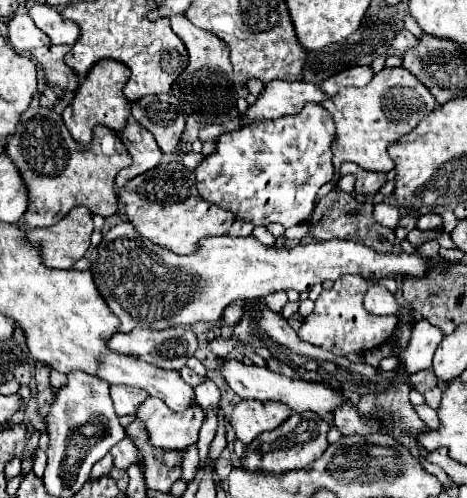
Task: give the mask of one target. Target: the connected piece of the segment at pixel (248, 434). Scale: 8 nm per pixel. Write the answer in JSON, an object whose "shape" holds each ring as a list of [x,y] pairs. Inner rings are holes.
{"shape":[[[239,401],[231,411],[231,425],[237,439],[249,445],[259,433],[279,427],[291,413],[291,407],[275,401]]]}

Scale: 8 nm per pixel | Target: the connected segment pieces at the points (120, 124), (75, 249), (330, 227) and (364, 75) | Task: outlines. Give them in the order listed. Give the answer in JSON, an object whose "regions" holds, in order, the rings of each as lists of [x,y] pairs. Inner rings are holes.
{"regions":[[[[103,59],[103,63],[97,63],[89,71],[87,79],[81,81],[79,91],[75,91],[73,103],[63,111],[63,121],[77,143],[89,145],[93,141],[93,127],[97,125],[103,125],[115,133],[121,133],[125,129],[125,125],[131,119],[131,101],[123,95],[123,87],[127,79],[129,79],[129,71],[127,67],[123,67],[123,63]]],[[[87,207],[71,209],[55,227],[27,229],[27,239],[41,253],[41,263],[49,269],[71,269],[89,249],[93,221]]],[[[333,189],[331,193],[327,193],[317,209],[315,209],[315,215],[313,219],[309,221],[309,227],[311,227],[311,237],[317,239],[317,241],[327,241],[327,239],[351,239],[351,241],[357,241],[357,243],[365,243],[367,247],[375,249],[375,251],[383,251],[383,253],[391,253],[391,251],[401,251],[401,245],[399,245],[399,239],[395,237],[395,231],[393,229],[387,229],[383,225],[379,225],[375,219],[373,219],[373,205],[371,203],[365,203],[365,205],[359,205],[355,201],[353,195],[347,193],[347,197],[341,201],[341,191],[339,189]]],[[[369,65],[351,67],[351,69],[345,69],[345,71],[329,77],[327,81],[323,81],[321,87],[327,91],[329,97],[333,97],[343,87],[365,87],[373,79],[373,75],[375,73],[373,73],[373,69]]]]}

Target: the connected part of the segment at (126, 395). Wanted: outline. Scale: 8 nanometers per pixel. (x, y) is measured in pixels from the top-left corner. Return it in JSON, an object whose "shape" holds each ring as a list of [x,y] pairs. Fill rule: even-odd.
{"shape":[[[111,385],[111,399],[115,405],[115,413],[121,415],[133,415],[137,407],[147,399],[149,395],[143,389],[127,387],[127,385]]]}

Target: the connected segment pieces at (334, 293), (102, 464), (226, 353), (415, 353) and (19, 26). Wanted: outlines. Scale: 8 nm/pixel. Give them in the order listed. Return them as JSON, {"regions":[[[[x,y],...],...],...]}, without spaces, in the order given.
{"regions":[[[[345,275],[343,279],[337,279],[337,283],[329,289],[329,291],[323,291],[321,297],[315,301],[315,311],[305,317],[301,329],[297,331],[297,335],[311,343],[311,345],[317,345],[321,349],[327,349],[335,355],[347,355],[347,353],[365,353],[373,347],[379,347],[381,343],[385,343],[389,337],[393,337],[395,333],[395,327],[397,327],[397,317],[377,317],[377,315],[371,315],[363,309],[363,297],[365,297],[365,291],[367,291],[369,283],[363,283],[363,279],[359,279],[359,275]]],[[[107,453],[103,459],[99,459],[93,465],[93,469],[89,473],[89,481],[99,481],[103,477],[109,477],[111,475],[111,469],[113,469],[113,457],[111,457],[111,453]]],[[[217,337],[213,341],[209,341],[209,347],[213,349],[215,355],[227,359],[231,357],[231,351],[233,351],[233,345],[231,345],[231,339],[223,339],[223,337]]],[[[417,321],[413,325],[413,333],[407,347],[399,355],[399,365],[403,365],[403,371],[413,375],[429,369],[435,347],[439,345],[439,339],[443,339],[443,333],[439,331],[439,327],[433,327],[427,321]]],[[[13,15],[9,19],[9,43],[15,51],[29,51],[35,47],[43,47],[49,43],[49,37],[33,23],[29,15]]]]}

